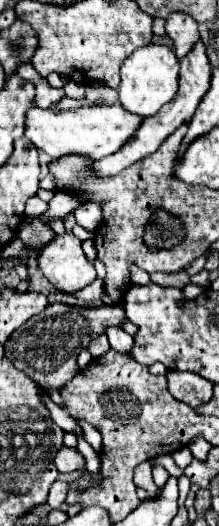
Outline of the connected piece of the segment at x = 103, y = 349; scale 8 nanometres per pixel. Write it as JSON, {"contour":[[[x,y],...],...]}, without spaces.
{"contour":[[[106,334],[99,335],[91,341],[88,350],[93,358],[100,357],[110,349],[110,344]]]}

